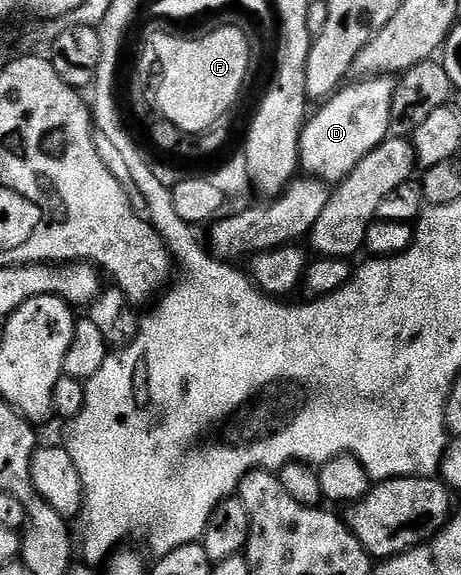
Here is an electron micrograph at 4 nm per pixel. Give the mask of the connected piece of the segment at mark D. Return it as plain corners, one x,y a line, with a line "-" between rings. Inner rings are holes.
377,76
374,80
351,84
328,97
318,107
322,108
306,119
301,130
301,168
309,171
306,173
312,179
329,186
345,180
347,174
351,174
351,170
355,170
355,166
389,136
391,98
397,89
396,83
385,76

